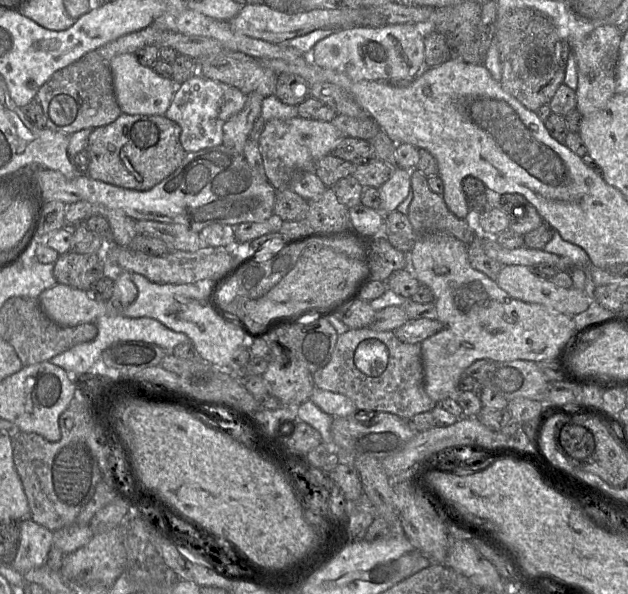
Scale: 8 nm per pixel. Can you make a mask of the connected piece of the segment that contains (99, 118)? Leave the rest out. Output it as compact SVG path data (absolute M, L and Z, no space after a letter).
M97 50L85 54L78 61L58 70L39 89L35 98L43 109L46 126L53 131L71 134L86 128L96 128L114 122L122 113L113 89L110 60L102 57Z

